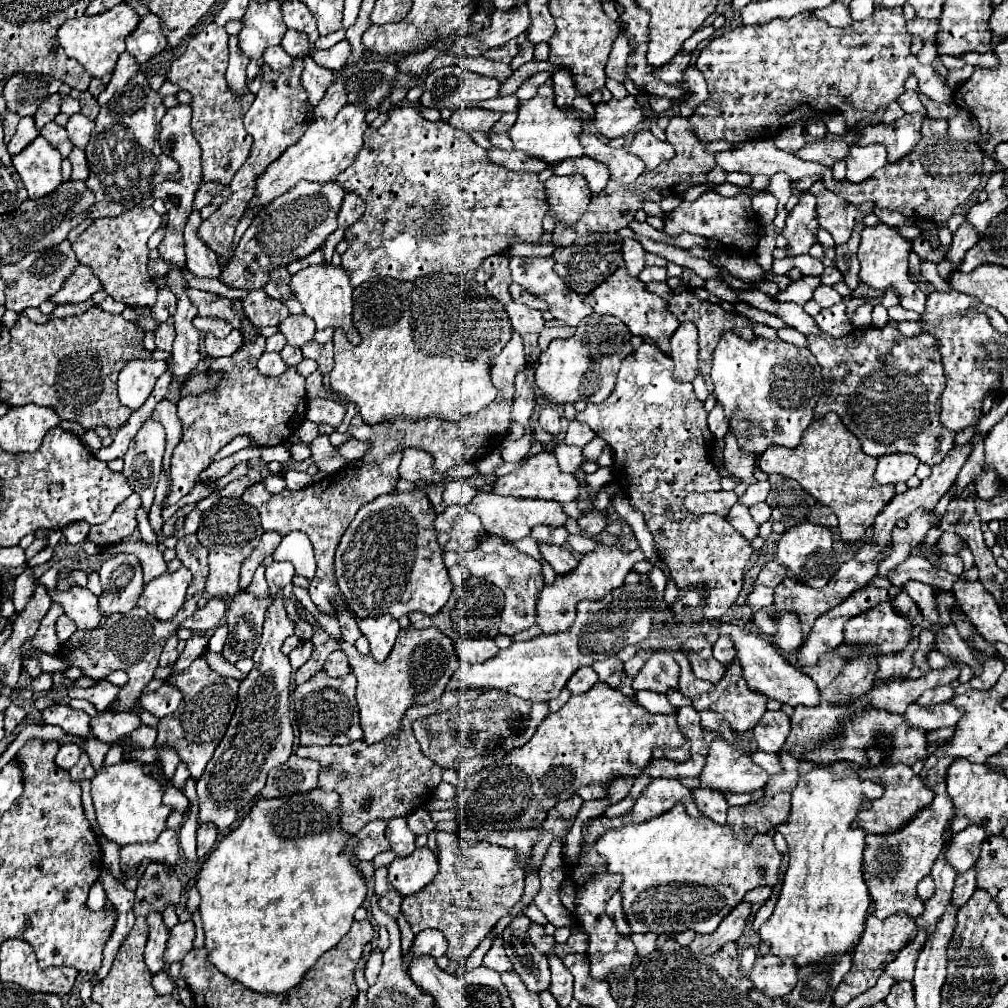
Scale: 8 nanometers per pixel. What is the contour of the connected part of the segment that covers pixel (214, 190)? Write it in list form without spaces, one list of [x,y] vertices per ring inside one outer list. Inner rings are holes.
[[[202,183],[202,187],[198,189],[198,195],[194,199],[194,207],[200,211],[204,205],[212,203],[212,199],[216,195],[220,195],[224,191],[224,185],[222,183]]]

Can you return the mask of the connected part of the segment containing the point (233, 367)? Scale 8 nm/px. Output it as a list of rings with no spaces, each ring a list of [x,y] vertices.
[[[258,335],[250,343],[242,345],[242,349],[248,351],[236,351],[236,355],[214,359],[210,373],[222,373],[218,385],[202,395],[186,395],[178,401],[178,417],[182,419],[184,435],[180,445],[174,449],[170,467],[172,489],[166,497],[166,505],[180,501],[196,485],[202,467],[212,463],[214,453],[228,445],[234,437],[248,435],[258,447],[274,447],[286,443],[306,419],[306,379],[296,371],[296,367],[288,367],[288,371],[280,377],[260,375],[256,363],[264,347],[266,339]]]

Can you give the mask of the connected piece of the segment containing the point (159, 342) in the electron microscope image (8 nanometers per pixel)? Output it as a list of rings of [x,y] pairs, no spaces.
[[[170,317],[168,321],[160,323],[160,327],[156,329],[156,347],[160,351],[170,351],[172,341],[174,341],[174,319]]]

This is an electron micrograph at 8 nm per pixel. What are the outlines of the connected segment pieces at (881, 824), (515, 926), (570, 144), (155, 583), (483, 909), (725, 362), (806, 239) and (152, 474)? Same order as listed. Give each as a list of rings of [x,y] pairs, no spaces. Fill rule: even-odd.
[[[890,765],[888,767],[888,775],[886,775],[886,767],[882,771],[882,767],[878,769],[862,769],[862,775],[866,775],[872,781],[878,781],[884,785],[884,795],[876,801],[872,801],[870,809],[862,810],[858,813],[856,820],[852,823],[852,827],[859,827],[874,833],[874,835],[888,835],[888,833],[896,833],[900,831],[908,821],[912,821],[916,817],[918,811],[922,811],[922,807],[928,807],[934,799],[934,791],[924,787],[920,775],[916,775],[908,765]],[[874,775],[878,775],[880,779],[874,779]]]
[[[526,915],[514,917],[504,929],[504,947],[528,991],[540,993],[550,985],[550,969],[548,957],[538,953],[534,943],[528,939],[530,923],[532,921]]]
[[[534,97],[518,107],[518,119],[514,127],[508,131],[508,137],[514,143],[514,149],[524,151],[526,155],[534,155],[546,163],[558,163],[570,157],[582,157],[584,149],[578,141],[582,133],[582,115],[578,111],[562,111],[554,105],[554,99],[548,97]]]
[[[180,567],[174,573],[166,571],[144,587],[144,593],[138,599],[138,607],[144,607],[160,621],[168,621],[182,607],[190,581],[192,573],[186,567]]]
[[[438,831],[438,873],[418,893],[404,897],[402,913],[414,935],[424,929],[438,929],[448,941],[446,955],[454,963],[464,963],[480,941],[494,929],[500,917],[520,901],[524,893],[524,871],[514,863],[514,851],[494,847],[486,841],[460,845],[458,835]]]
[[[722,335],[714,351],[710,379],[718,403],[722,403],[726,415],[732,417],[730,427],[738,435],[738,443],[742,443],[744,451],[756,455],[762,455],[770,445],[784,445],[788,449],[796,449],[800,445],[802,433],[814,419],[812,411],[822,393],[822,375],[816,357],[808,349],[782,343],[780,339],[766,341],[762,337],[756,337],[752,341],[746,341],[738,335]]]
[[[806,191],[802,193],[798,205],[788,213],[786,227],[782,231],[782,235],[790,241],[790,251],[794,251],[794,257],[810,251],[810,247],[816,243],[818,229],[820,223],[816,213],[816,197]]]
[[[148,419],[124,455],[124,477],[134,493],[142,497],[144,509],[152,507],[154,489],[162,473],[166,433],[158,421]]]

